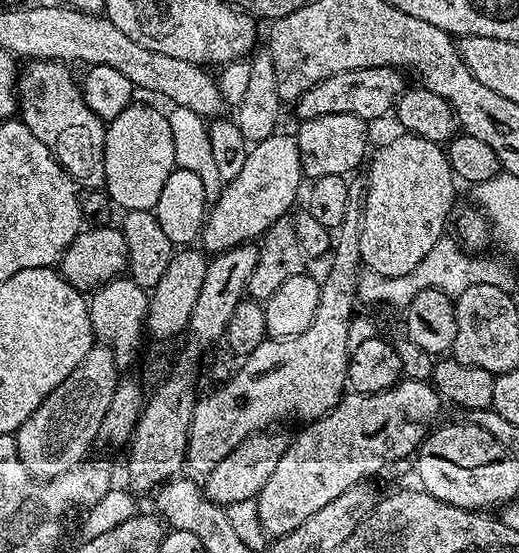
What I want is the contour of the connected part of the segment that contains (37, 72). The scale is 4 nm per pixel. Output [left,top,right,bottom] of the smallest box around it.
[17,58,106,191]

